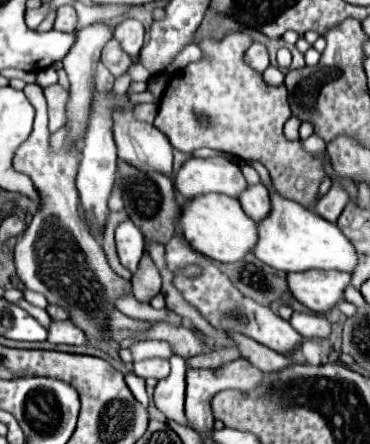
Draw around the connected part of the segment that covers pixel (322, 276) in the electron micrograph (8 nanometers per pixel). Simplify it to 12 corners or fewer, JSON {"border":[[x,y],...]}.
{"border":[[336,270],[288,274],[298,302],[328,312],[352,276]]}

